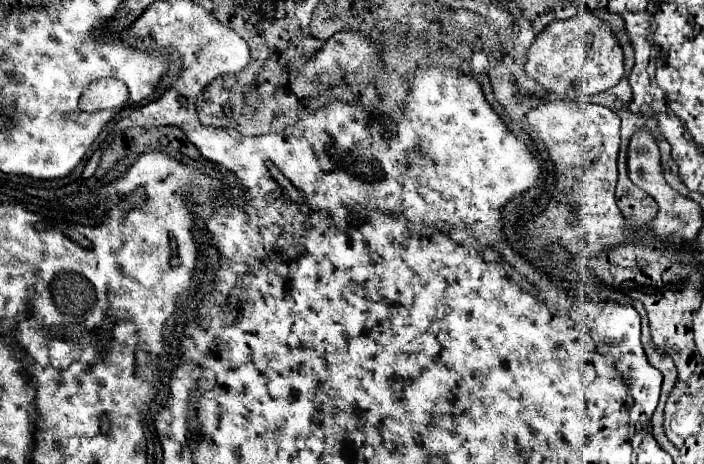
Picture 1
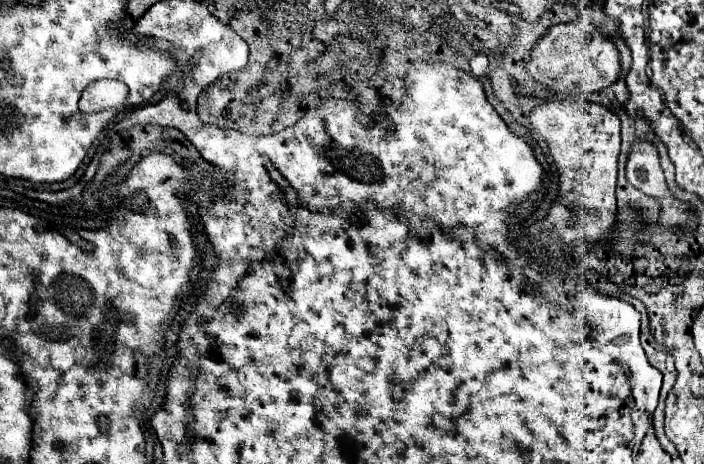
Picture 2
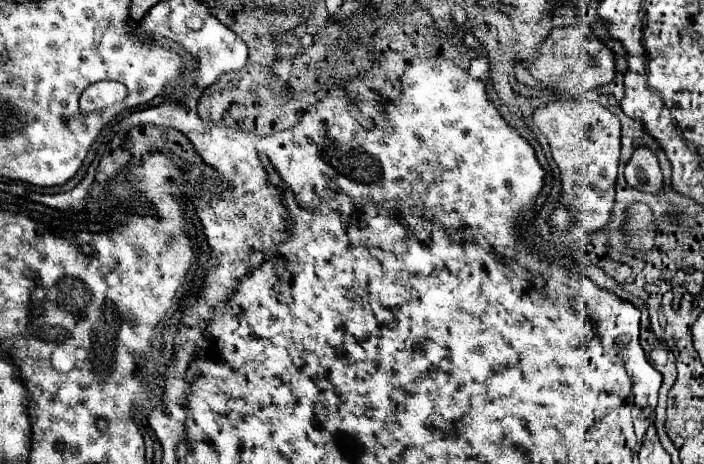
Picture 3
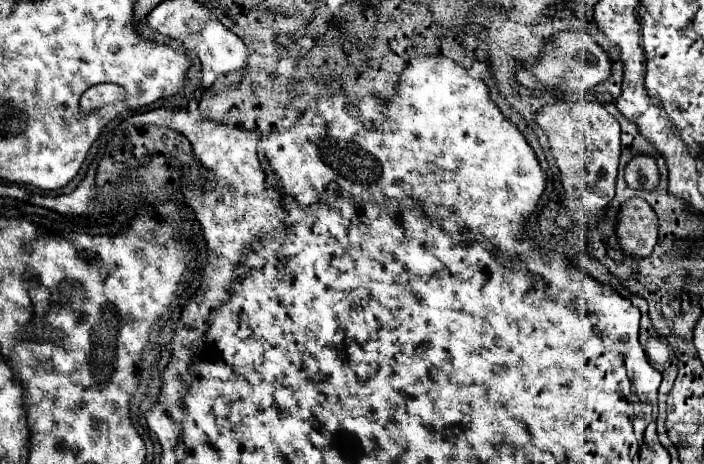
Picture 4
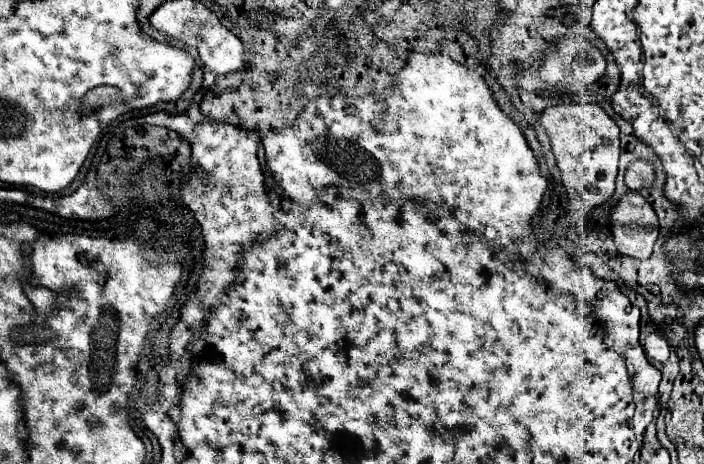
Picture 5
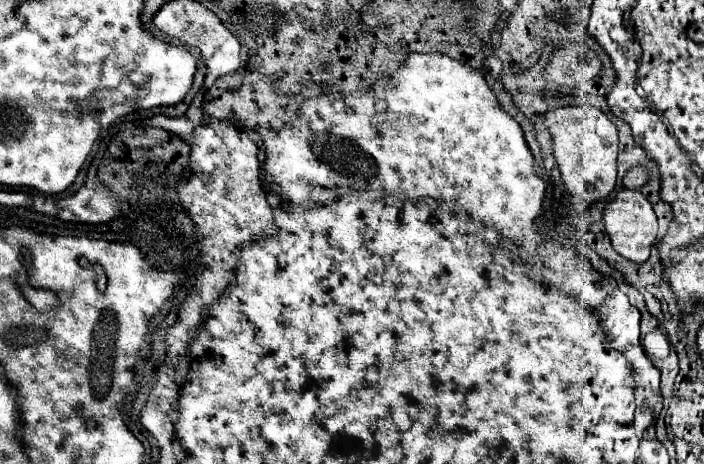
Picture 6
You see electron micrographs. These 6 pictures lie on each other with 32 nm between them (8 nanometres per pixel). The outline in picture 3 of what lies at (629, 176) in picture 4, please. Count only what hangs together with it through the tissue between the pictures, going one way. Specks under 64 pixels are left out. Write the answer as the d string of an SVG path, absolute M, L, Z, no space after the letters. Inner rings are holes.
M636 148L630 162L624 168L626 182L630 186L654 186L654 192L662 188L662 172L656 154L648 148Z

